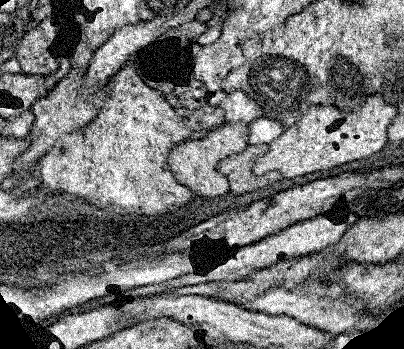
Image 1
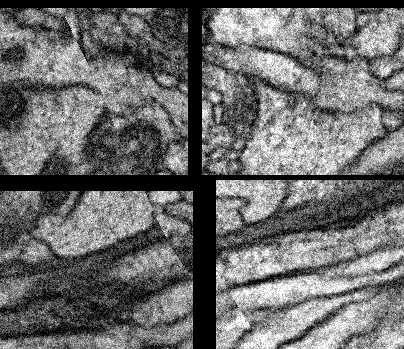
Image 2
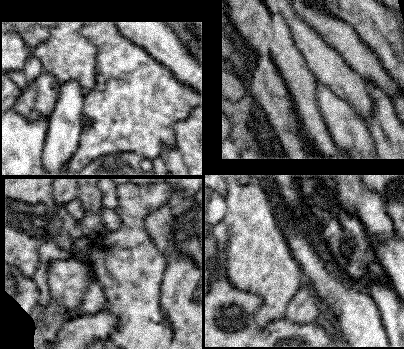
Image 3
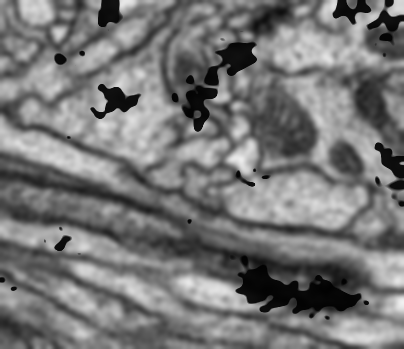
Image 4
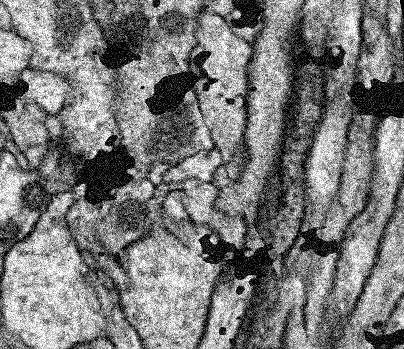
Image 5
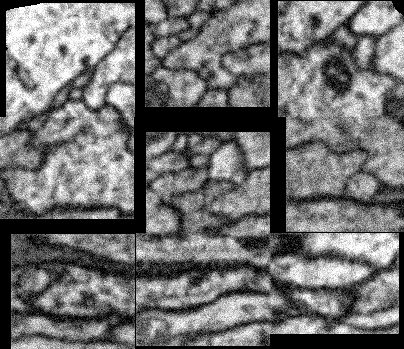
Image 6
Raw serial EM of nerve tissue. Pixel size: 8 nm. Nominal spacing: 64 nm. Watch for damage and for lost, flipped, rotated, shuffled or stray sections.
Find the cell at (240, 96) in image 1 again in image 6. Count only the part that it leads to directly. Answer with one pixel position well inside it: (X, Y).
(208, 146)

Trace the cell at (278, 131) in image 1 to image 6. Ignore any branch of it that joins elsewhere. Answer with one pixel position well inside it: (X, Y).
(227, 164)

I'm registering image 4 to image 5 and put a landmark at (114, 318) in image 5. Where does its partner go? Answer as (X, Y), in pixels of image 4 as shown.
(109, 46)

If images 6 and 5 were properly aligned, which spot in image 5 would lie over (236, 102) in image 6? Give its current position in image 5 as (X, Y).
(168, 157)

